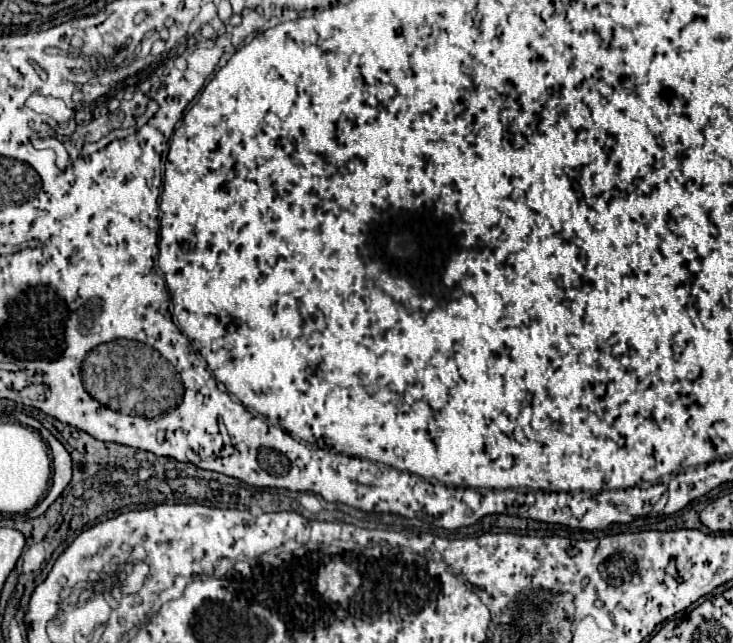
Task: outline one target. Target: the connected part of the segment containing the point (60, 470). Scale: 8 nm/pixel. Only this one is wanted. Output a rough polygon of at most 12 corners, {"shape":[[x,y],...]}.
{"shape":[[48,431],[42,439],[52,451],[52,485],[46,497],[28,511],[40,517],[72,477],[70,453]]}

